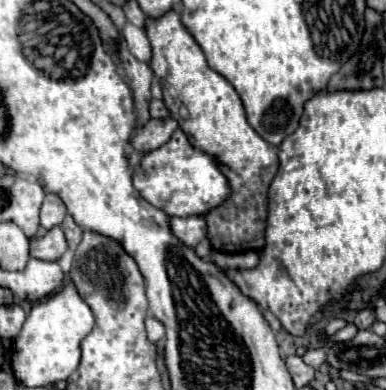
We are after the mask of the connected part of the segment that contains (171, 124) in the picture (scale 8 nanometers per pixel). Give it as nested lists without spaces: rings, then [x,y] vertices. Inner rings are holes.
[[[163,118],[163,120],[149,120],[147,126],[143,126],[133,138],[131,138],[131,144],[135,150],[141,150],[141,152],[151,152],[159,146],[163,146],[165,142],[171,140],[173,132],[179,128],[177,120],[175,118]]]

